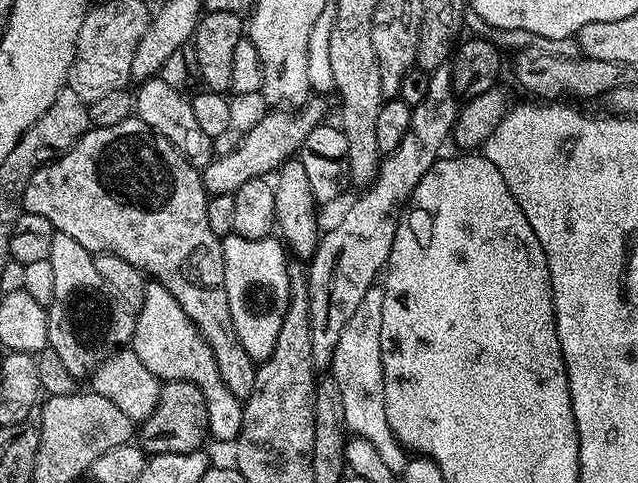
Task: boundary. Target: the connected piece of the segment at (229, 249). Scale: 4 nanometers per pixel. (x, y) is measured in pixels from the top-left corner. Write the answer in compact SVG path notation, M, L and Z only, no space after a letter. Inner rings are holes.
M239 234L222 238L223 281L227 289L227 309L231 309L231 325L239 337L239 345L247 349L247 357L260 361L271 357L283 313L289 304L289 264L286 248L277 237L248 239Z

